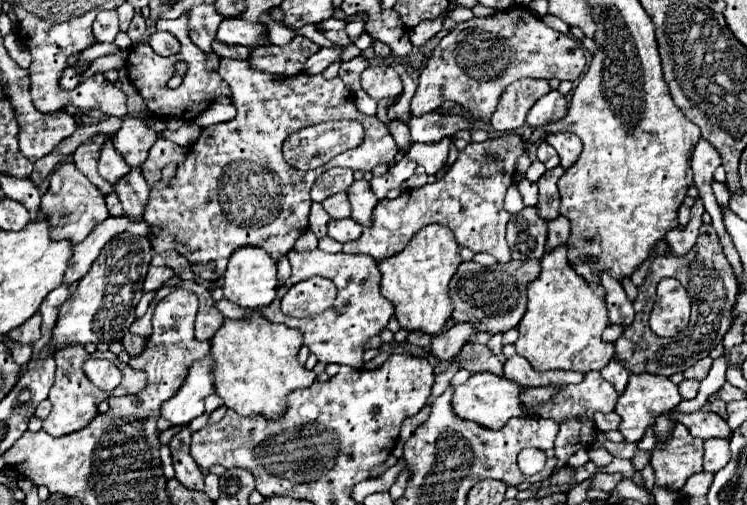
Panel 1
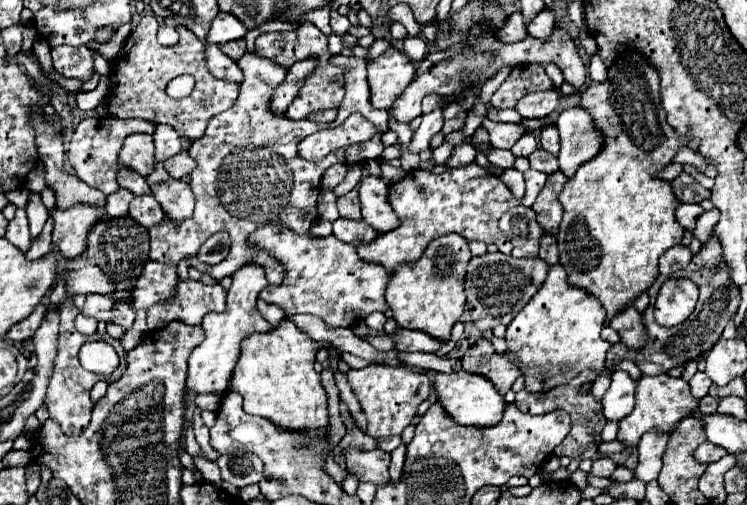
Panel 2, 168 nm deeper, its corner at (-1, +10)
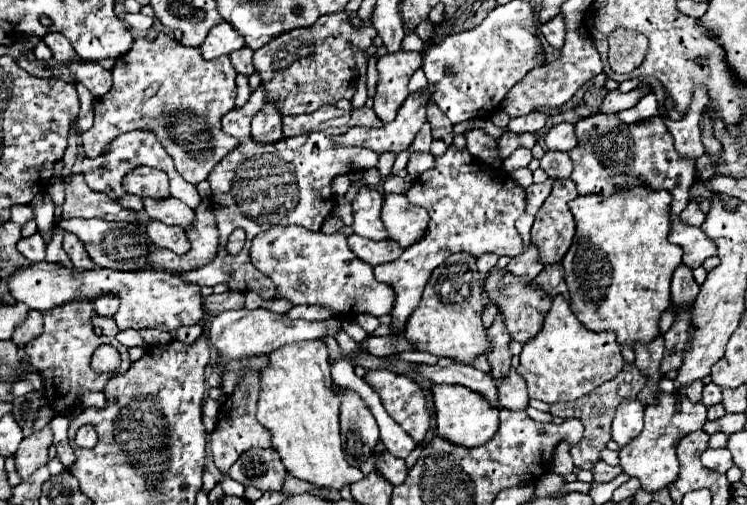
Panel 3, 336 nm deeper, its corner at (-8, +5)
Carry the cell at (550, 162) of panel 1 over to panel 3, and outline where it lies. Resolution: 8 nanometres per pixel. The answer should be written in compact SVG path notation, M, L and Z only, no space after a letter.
M559 123L545 135L545 145L551 151L571 151L577 145L575 129L571 123Z

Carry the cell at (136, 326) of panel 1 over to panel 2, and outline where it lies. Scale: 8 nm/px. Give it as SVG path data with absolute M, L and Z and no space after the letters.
M184 280L178 284L178 292L170 302L156 304L148 310L148 330L162 330L172 320L200 324L204 314L222 310L226 310L226 290L220 284L206 286Z

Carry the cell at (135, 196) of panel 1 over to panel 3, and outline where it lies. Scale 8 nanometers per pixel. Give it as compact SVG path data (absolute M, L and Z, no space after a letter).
M149 219L145 225L145 231L149 235L149 239L163 249L171 249L173 253L181 255L189 249L189 241L185 239L185 231L183 227L175 227L175 225L165 225L159 223L157 219Z

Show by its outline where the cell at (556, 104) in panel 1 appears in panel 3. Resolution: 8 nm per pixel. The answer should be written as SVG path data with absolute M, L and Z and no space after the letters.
M531 111L527 115L513 117L507 129L513 133L537 133L539 129L545 127L545 123L547 123L547 115L543 111Z

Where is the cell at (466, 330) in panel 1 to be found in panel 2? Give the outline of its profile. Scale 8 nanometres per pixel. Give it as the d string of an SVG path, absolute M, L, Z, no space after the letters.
M398 328L394 332L394 342L398 352L436 352L440 348L440 342L418 332L418 330L402 330Z

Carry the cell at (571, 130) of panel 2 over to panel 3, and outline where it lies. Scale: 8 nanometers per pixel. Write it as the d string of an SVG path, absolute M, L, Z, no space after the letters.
M591 115L583 117L575 123L577 147L569 151L573 161L571 179L577 185L579 195L601 193L611 195L617 187L627 187L633 179L641 177L651 189L667 189L673 195L671 201L671 235L669 241L683 247L683 263L689 267L699 267L707 257L717 253L715 245L707 239L701 227L689 227L679 221L679 213L689 203L689 187L695 181L695 163L691 159L683 159L677 155L673 147L673 137L663 125L661 117L653 117L649 127L637 127L621 123L615 115Z

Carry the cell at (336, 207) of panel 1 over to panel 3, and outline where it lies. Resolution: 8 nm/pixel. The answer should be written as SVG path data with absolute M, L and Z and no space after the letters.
M361 187L353 201L353 225L351 229L367 239L387 239L387 231L379 219L381 211L381 191Z

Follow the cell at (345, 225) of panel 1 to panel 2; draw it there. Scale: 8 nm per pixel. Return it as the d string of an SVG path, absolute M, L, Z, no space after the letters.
M338 218L334 222L332 234L338 240L352 244L352 246L360 246L360 242L374 242L374 238L378 236L378 232L372 226L368 226L364 220L354 222L354 220L348 220L348 218Z

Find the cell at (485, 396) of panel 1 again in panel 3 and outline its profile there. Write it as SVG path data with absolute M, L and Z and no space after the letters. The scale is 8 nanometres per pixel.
M433 385L433 399L435 399L435 417L437 417L437 433L449 439L455 445L463 447L479 447L487 443L499 429L499 411L491 407L485 397L477 395L475 391L463 385Z

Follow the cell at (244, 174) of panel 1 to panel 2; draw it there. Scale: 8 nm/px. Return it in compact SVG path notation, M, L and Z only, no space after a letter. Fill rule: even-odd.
M244 54L238 60L238 66L244 72L244 82L240 86L240 96L234 102L234 106L226 112L216 114L210 118L206 134L198 138L190 146L190 156L198 162L198 166L192 172L192 192L196 196L196 210L190 220L184 220L180 226L176 226L172 220L164 218L158 226L150 228L150 260L178 266L182 258L190 260L190 264L212 276L214 280L222 280L226 276L232 276L236 270L240 270L246 264L262 266L266 272L266 278L270 284L280 284L284 278L284 268L274 258L270 258L266 252L256 252L256 248L248 246L248 234L264 224L282 224L298 234L304 234L310 230L310 226L318 218L316 200L320 192L320 178L322 174L334 166L334 164L358 164L370 158L380 158L384 146L380 142L382 132L388 130L388 110L376 110L370 104L370 90L366 82L366 60L362 58L344 58L334 56L330 60L336 66L344 68L346 76L346 96L340 104L338 118L331 124L314 124L310 120L288 120L286 116L276 116L270 110L270 96L274 88L284 80L286 68L260 58L256 54ZM352 112L360 112L362 116L368 116L372 124L376 124L382 132L376 134L372 140L362 142L358 146L348 146L338 152L332 152L324 156L318 162L308 162L300 158L298 154L298 142L306 138L308 134L318 132L325 128L335 128L346 120ZM226 230L232 238L232 248L226 260L222 260L216 266L202 264L200 260L194 260L204 240L208 240L212 234Z

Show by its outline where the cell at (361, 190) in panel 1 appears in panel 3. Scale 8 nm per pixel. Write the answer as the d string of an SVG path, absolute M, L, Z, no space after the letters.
M385 193L381 221L393 241L397 241L401 247L409 247L409 243L413 243L413 239L421 237L421 231L425 231L429 215L425 209L407 203L405 195Z

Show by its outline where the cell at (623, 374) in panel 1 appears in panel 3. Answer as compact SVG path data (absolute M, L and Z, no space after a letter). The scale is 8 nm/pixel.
M637 397L621 399L617 405L613 419L613 441L617 441L621 447L641 433L643 409L645 405Z

